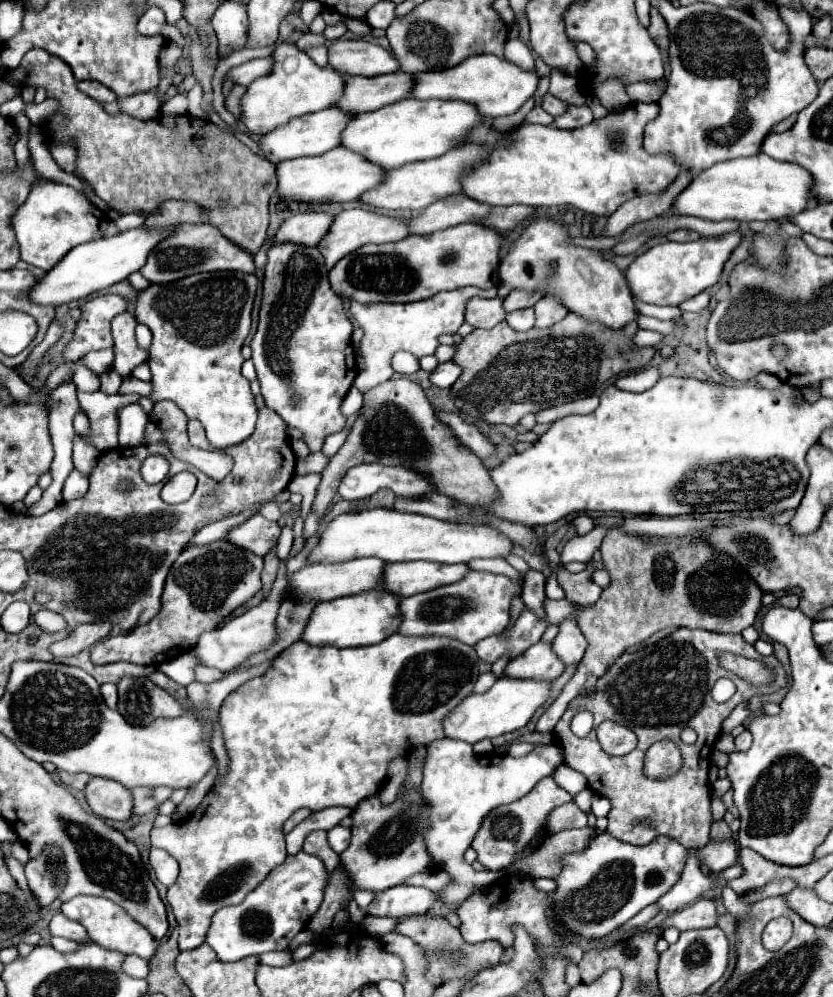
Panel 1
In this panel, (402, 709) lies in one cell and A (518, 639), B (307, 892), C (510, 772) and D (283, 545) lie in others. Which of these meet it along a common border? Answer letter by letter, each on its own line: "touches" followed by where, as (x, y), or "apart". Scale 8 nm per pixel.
A: touches (475, 653)
B: touches (244, 897)
C: touches (435, 740)
D: apart

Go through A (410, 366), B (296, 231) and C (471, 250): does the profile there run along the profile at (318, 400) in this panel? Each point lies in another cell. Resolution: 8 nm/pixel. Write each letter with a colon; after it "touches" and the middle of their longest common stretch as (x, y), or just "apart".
A: apart
B: touches (296, 242)
C: touches (331, 285)

